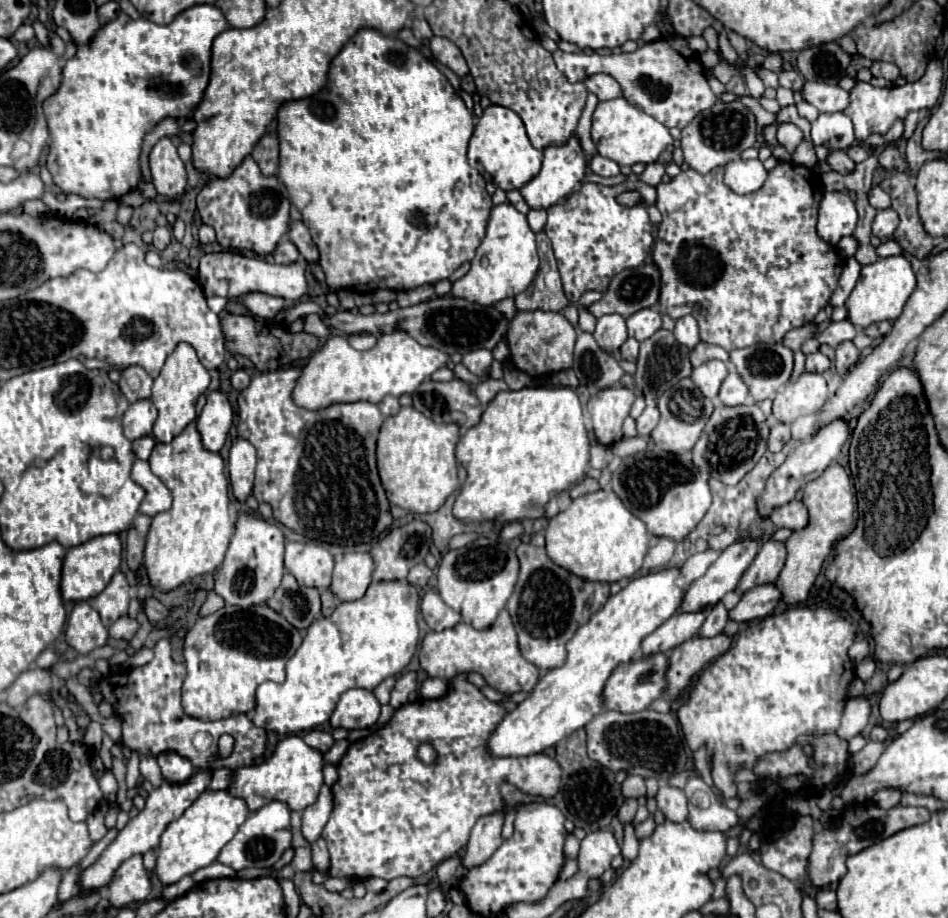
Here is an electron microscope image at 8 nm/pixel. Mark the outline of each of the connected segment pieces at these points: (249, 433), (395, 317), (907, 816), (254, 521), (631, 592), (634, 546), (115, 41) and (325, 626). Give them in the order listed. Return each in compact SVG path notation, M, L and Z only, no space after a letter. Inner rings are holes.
M294 366L258 374L238 396L238 436L246 438L258 452L254 496L260 504L272 506L278 524L310 540L338 546L372 542L392 524L390 504L376 472L376 438L384 418L370 402L332 404L318 412L298 408L290 396L298 376L300 368Z
M442 296L442 298L430 298L422 304L410 306L410 308L398 308L398 310L390 310L386 314L370 314L370 316L362 316L362 314L354 314L348 310L340 310L334 316L328 316L326 320L328 326L332 326L336 332L344 332L344 334L374 334L374 330L382 332L394 332L398 328L402 328L402 332L410 334L414 340L418 340L418 344L422 346L430 346L430 348L438 348L442 352L446 352L448 356L452 354L466 354L474 348L486 348L492 350L506 334L508 328L508 320L494 308L494 306L480 306L480 304L472 304L468 300L462 298L450 298L450 296Z
M872 802L868 804L858 804L842 814L842 824L832 828L832 830L820 830L814 834L814 848L808 860L808 876L814 882L814 886L836 886L838 880L846 874L846 858L850 854L856 854L904 828L924 824L930 818L930 812L926 808L916 808L916 806L894 806L890 810L882 810L874 806Z
M240 514L226 558L222 566L216 570L214 586L216 594L222 596L226 604L234 604L240 608L256 606L266 602L274 594L282 576L284 576L284 534L280 526L256 514Z
M660 570L630 580L626 588L610 596L606 606L596 612L572 640L566 644L566 664L548 670L528 694L524 702L512 708L498 728L486 740L486 750L496 758L518 758L544 752L556 746L572 732L584 728L596 714L604 710L602 690L618 664L626 664L640 652L640 642L658 624L664 624L680 608L684 590L676 586L680 570Z
M598 490L594 494L572 500L570 508L550 518L546 526L546 552L554 564L574 572L592 582L618 582L632 578L648 552L648 530L612 490Z
M200 4L200 6L192 6L188 10L184 10L180 16L174 18L174 22L166 24L166 26L158 26L146 18L138 18L138 20L132 20L128 18L124 12L120 12L120 16L112 22L108 22L106 26L102 26L94 40L88 44L88 46L78 46L76 50L76 56L70 58L64 66L64 74L62 74L62 84L60 88L56 90L56 94L52 94L46 102L44 102L44 116L46 116L46 122L48 122L48 130L50 130L50 152L48 152L48 160L46 160L46 166L54 178L54 184L64 192L64 194L78 194L78 196L84 196L84 198L100 198L100 200L118 200L122 198L126 192L134 190L140 182L140 148L142 148L142 138L148 130L152 130L162 118L166 116L174 116L174 118L188 118L194 108L198 106L198 102L202 100L204 96L204 90L208 86L208 80L210 80L210 48L212 48L212 42L214 38L228 30L228 20L224 18L222 10L214 4Z
M382 580L372 582L366 594L354 602L342 602L332 616L314 620L310 624L302 646L296 654L286 662L286 680L282 684L276 682L262 682L256 690L256 716L254 724L278 734L294 734L312 730L332 716L342 692L350 688L366 688L374 690L384 678L398 676L410 662L416 652L420 634L418 634L418 590L412 584L404 584L398 580Z

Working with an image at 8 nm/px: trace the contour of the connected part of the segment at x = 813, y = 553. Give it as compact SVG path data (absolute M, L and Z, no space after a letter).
M830 464L822 472L822 476L818 476L816 480L806 484L802 502L810 512L810 522L804 530L792 532L792 536L786 540L788 558L786 558L786 564L784 564L778 580L774 582L774 584L778 584L778 588L782 588L782 602L788 606L800 604L808 598L808 592L810 592L816 576L820 574L820 568L822 568L826 556L832 552L832 548L838 540L842 540L846 534L852 532L854 510L856 510L852 478L840 464Z

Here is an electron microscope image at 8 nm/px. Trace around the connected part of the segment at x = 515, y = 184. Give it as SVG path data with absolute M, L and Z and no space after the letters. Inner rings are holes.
M496 104L488 106L482 118L478 119L469 140L468 158L482 164L482 168L490 174L492 182L504 192L522 188L540 172L542 164L542 152L530 144L520 116L514 110Z

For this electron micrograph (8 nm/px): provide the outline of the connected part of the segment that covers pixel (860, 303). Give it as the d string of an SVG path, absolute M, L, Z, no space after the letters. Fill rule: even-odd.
M904 256L878 258L874 264L862 266L860 280L856 282L852 294L846 300L848 320L860 330L864 330L874 322L896 320L902 314L902 308L914 288L916 288L916 276L910 262Z

